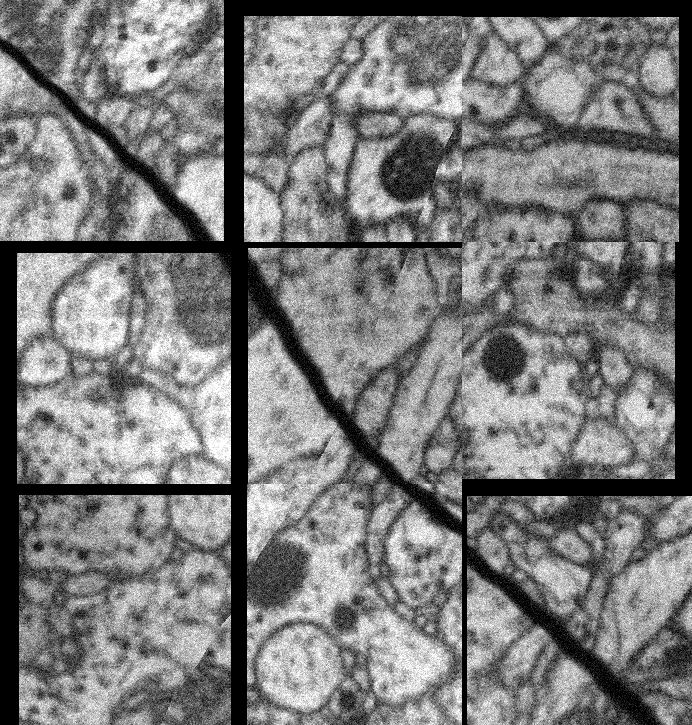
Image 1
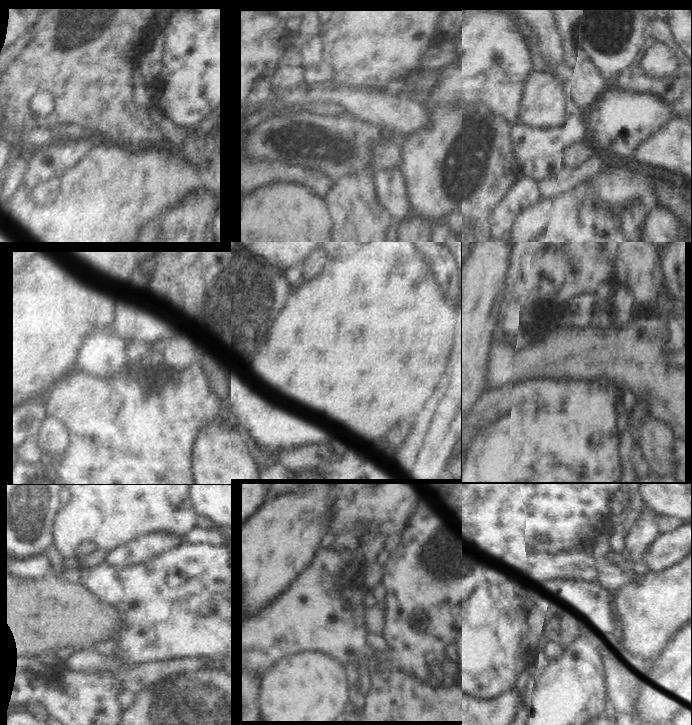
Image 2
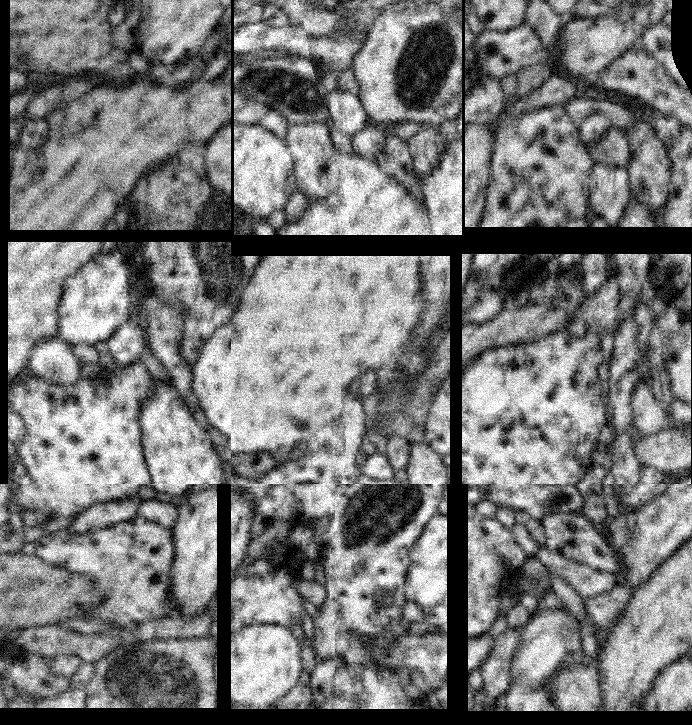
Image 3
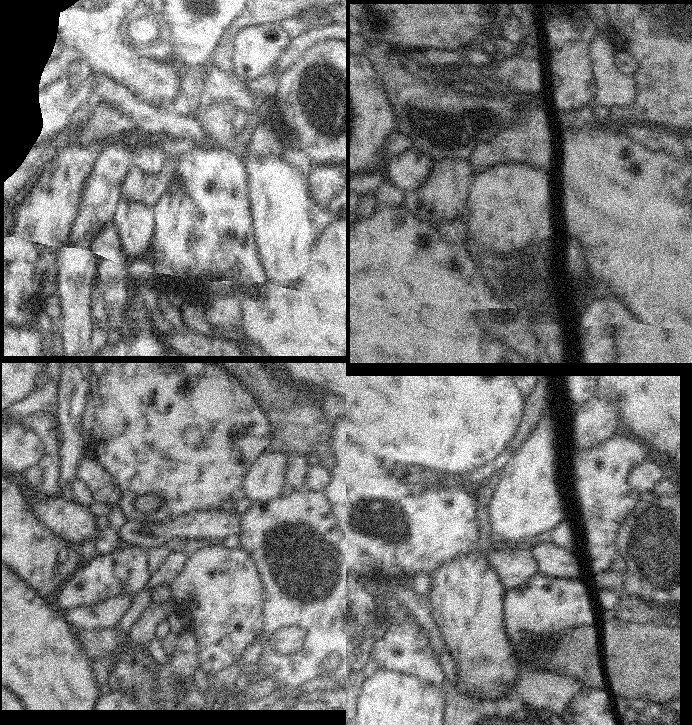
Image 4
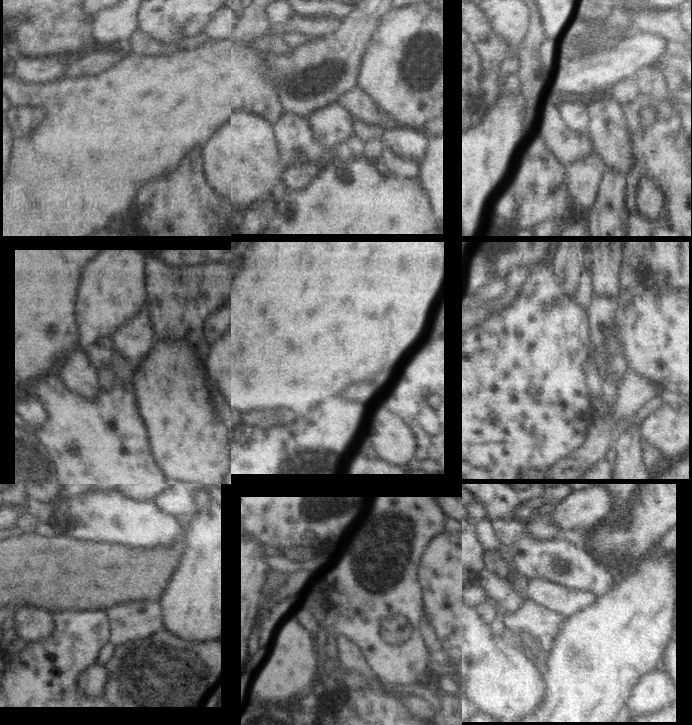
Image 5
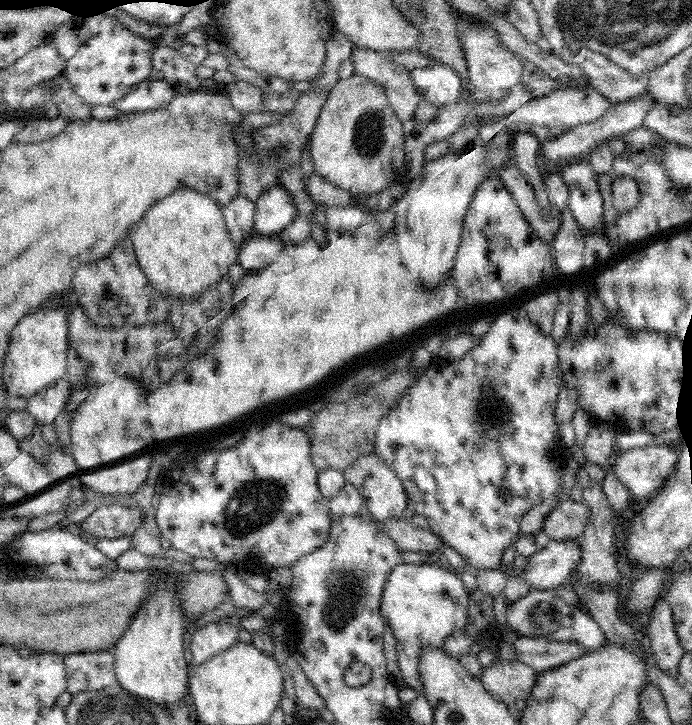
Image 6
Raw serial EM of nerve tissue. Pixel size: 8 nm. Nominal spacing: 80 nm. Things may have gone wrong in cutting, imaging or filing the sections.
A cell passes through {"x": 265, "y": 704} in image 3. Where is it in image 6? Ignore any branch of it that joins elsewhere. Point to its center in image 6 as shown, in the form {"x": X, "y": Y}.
{"x": 244, "y": 687}

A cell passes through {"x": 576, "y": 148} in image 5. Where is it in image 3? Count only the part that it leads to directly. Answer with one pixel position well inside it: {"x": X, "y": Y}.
{"x": 613, "y": 148}

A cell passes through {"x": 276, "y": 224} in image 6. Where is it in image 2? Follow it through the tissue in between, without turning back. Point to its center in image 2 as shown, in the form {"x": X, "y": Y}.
{"x": 390, "y": 185}

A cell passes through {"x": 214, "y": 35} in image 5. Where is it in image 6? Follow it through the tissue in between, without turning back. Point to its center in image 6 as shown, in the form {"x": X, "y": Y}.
{"x": 153, "y": 95}

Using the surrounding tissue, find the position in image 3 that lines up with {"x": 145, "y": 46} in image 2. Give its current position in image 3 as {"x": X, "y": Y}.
{"x": 123, "y": 0}

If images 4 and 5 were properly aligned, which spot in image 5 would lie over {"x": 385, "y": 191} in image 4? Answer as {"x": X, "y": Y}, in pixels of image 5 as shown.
{"x": 360, "y": 151}

